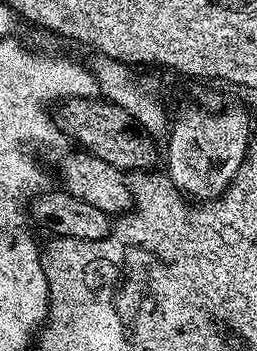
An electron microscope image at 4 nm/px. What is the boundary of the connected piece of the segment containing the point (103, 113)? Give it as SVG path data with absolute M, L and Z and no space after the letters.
M71 97L71 98L62 100L60 104L56 106L56 109L55 109L55 124L58 130L60 130L62 134L64 134L64 136L66 133L67 136L74 137L74 139L77 140L79 144L81 144L78 146L80 146L80 148L84 150L84 152L94 153L96 157L98 157L99 159L104 159L106 163L111 163L111 167L115 167L116 169L120 169L122 171L130 171L129 169L137 169L136 171L149 171L149 170L152 170L154 166L156 166L153 164L156 163L157 159L159 161L159 153L157 157L157 145L155 142L152 141L151 138L149 138L149 133L147 130L145 130L148 128L146 128L146 126L142 124L142 122L138 121L136 116L130 113L129 110L124 109L123 106L116 104L108 99L90 99L87 97Z

